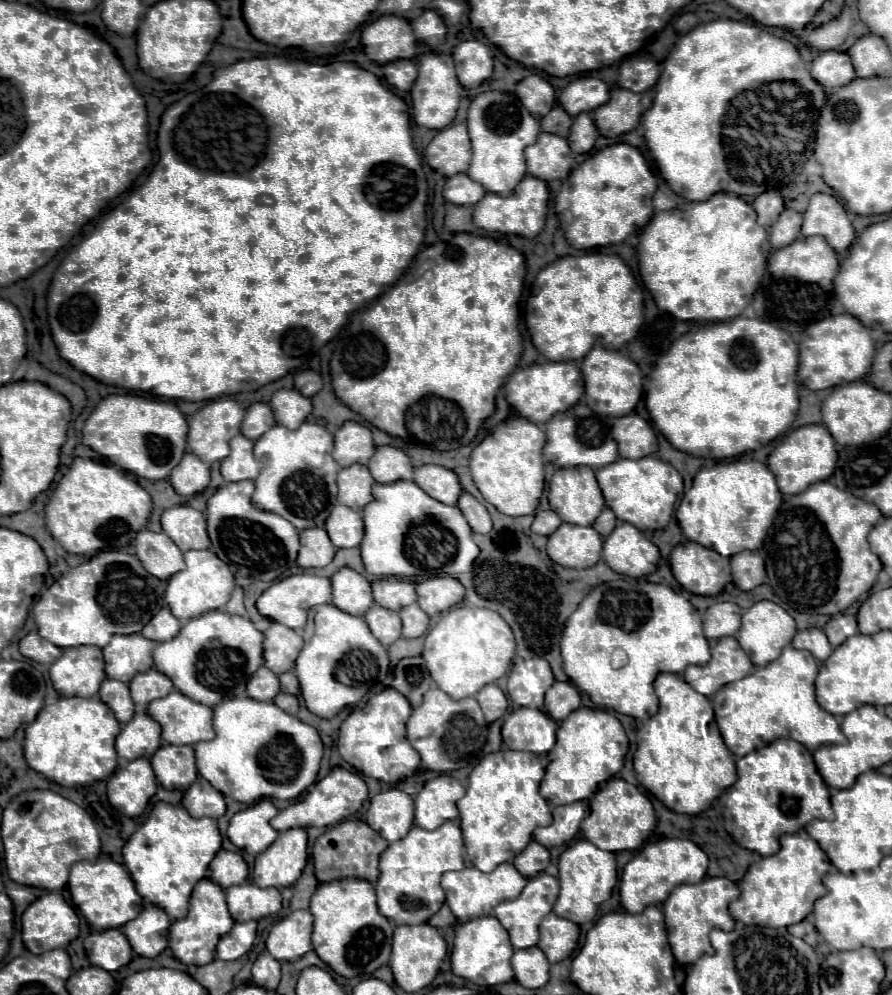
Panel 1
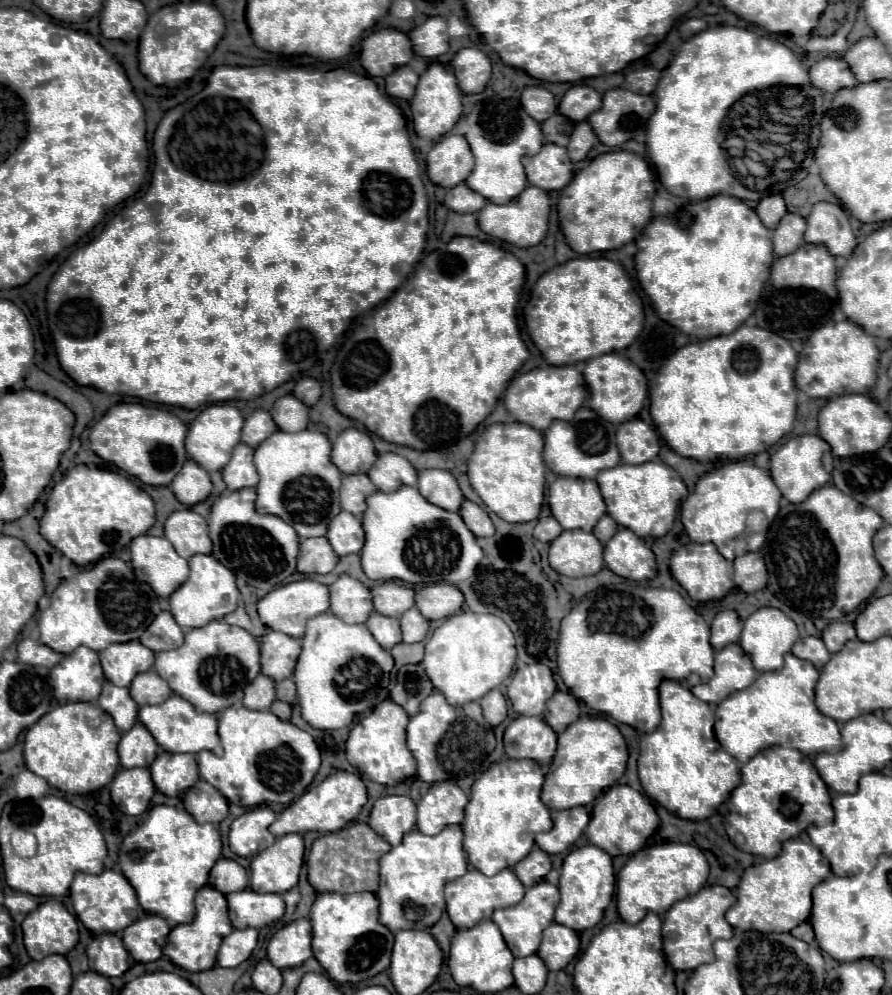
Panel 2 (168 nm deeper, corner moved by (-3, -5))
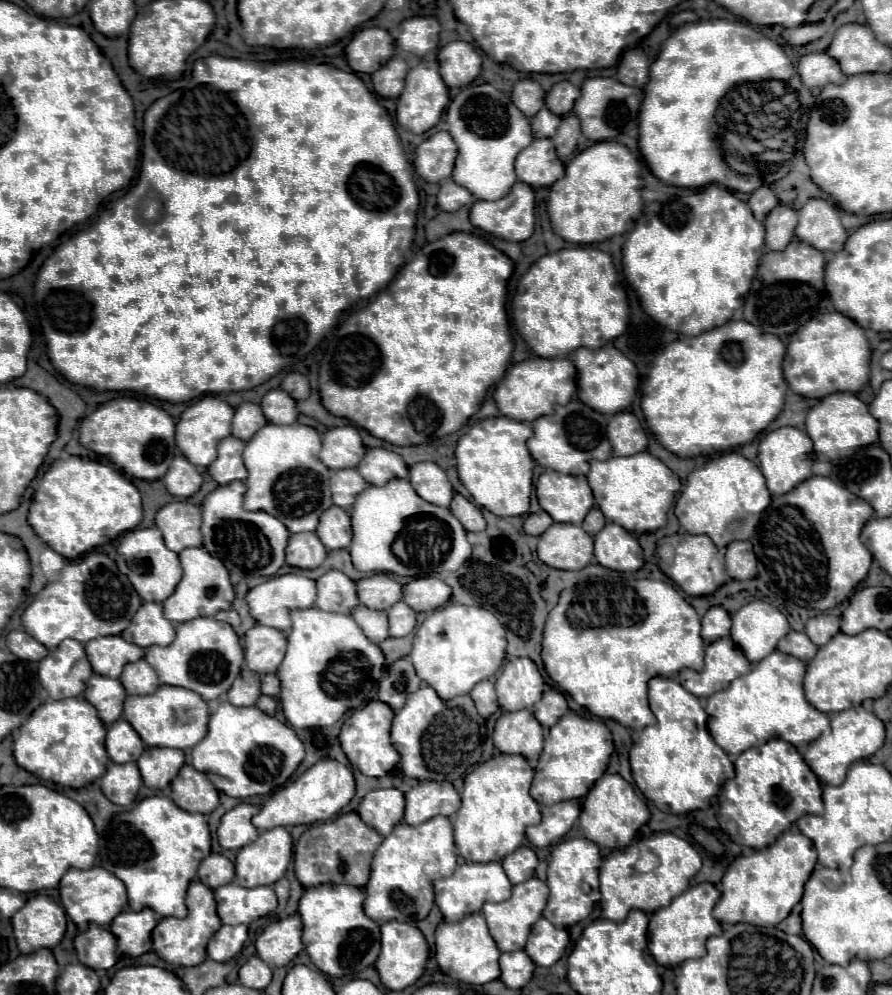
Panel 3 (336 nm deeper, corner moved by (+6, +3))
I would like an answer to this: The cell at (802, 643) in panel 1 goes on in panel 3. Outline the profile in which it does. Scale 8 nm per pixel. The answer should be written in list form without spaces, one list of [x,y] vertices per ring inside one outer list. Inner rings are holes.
[[[789,631],[789,633],[779,641],[777,651],[787,653],[787,655],[793,655],[793,657],[801,659],[803,663],[809,663],[809,661],[815,657],[817,647],[811,643],[811,639],[809,639],[805,633]]]

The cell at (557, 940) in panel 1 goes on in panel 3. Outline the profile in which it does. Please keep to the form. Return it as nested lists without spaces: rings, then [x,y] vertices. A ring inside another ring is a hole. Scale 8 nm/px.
[[[541,917],[531,929],[525,953],[529,953],[535,965],[551,967],[563,957],[567,945],[569,945],[569,933],[565,929],[555,927],[545,917]]]

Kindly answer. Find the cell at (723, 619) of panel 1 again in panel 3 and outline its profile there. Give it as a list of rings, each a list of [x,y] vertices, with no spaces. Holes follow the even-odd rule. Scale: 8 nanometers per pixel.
[[[711,607],[703,619],[701,619],[701,637],[705,643],[713,643],[719,637],[729,635],[729,625],[731,625],[731,615],[723,607]]]

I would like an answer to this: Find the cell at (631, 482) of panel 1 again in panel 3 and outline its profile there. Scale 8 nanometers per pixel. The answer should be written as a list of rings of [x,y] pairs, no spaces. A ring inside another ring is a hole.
[[[647,451],[631,457],[609,457],[607,461],[593,461],[591,471],[587,473],[587,481],[601,513],[609,521],[629,529],[633,535],[665,527],[667,511],[673,505],[677,491],[681,489],[679,477]]]

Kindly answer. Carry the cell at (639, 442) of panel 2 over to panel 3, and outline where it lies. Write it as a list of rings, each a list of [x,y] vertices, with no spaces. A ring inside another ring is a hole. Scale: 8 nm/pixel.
[[[629,411],[617,413],[609,419],[607,437],[613,447],[613,455],[633,455],[647,449],[647,435],[639,419]]]

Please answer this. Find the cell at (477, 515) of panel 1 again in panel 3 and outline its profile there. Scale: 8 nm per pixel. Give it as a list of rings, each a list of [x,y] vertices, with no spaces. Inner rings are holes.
[[[455,493],[453,501],[451,501],[451,513],[461,521],[461,525],[467,531],[483,531],[485,529],[485,519],[483,519],[481,511],[459,493]]]

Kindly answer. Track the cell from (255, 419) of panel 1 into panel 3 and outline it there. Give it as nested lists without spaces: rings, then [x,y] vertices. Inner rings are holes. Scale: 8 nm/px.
[[[241,403],[235,409],[233,417],[233,437],[241,441],[249,441],[257,429],[261,429],[267,423],[265,415],[261,413],[261,407],[255,403]]]

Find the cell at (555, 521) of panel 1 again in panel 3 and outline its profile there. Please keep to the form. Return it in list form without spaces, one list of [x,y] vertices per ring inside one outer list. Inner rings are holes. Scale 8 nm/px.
[[[545,511],[531,513],[531,515],[525,519],[525,533],[529,533],[529,535],[541,535],[551,523],[553,523],[553,519],[551,519]]]

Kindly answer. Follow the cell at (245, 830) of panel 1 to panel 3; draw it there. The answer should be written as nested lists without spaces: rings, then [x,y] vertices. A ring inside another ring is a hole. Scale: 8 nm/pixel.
[[[241,803],[237,807],[233,807],[231,811],[227,811],[221,817],[219,829],[217,829],[217,837],[223,849],[241,849],[243,845],[249,845],[257,839],[257,829],[251,823],[251,817],[257,813],[259,809],[255,805],[249,803]]]

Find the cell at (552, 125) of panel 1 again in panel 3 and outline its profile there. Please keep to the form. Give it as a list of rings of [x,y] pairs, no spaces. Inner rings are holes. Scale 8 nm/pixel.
[[[543,107],[537,113],[537,117],[531,119],[533,137],[553,137],[553,133],[557,131],[559,123],[561,123],[561,117],[557,117],[555,113],[549,113],[549,109]]]

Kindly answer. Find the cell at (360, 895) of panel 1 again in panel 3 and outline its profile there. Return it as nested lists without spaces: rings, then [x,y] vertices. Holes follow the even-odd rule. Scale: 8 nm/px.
[[[319,885],[305,889],[299,899],[303,919],[303,945],[311,961],[325,975],[345,977],[373,965],[379,955],[379,925],[363,911],[363,891],[353,885]]]

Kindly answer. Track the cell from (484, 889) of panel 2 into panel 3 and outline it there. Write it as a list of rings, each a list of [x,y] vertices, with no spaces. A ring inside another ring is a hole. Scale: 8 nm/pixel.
[[[463,863],[455,869],[451,877],[437,879],[435,883],[435,903],[443,913],[445,921],[461,921],[471,913],[479,913],[485,901],[507,901],[513,885],[509,883],[501,863]]]

